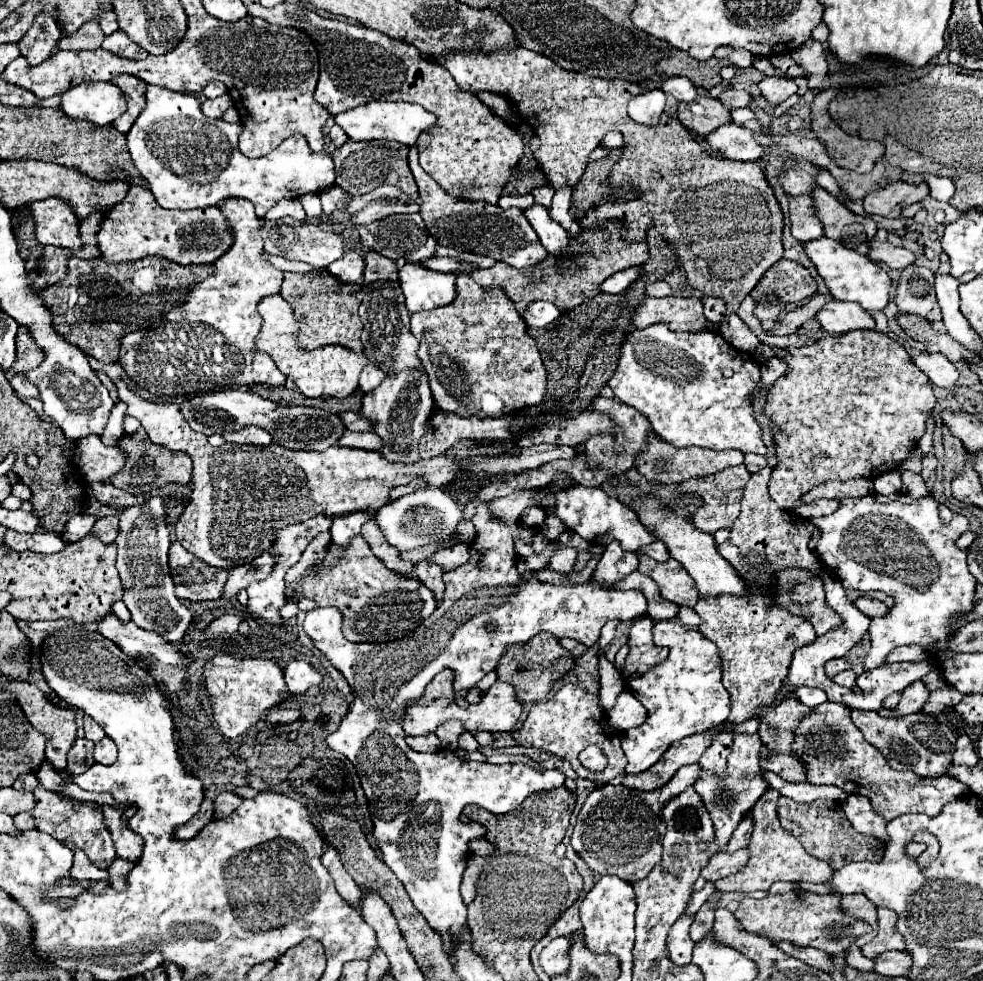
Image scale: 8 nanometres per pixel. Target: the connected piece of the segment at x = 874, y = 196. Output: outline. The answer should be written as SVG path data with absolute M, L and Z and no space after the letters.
M904 181L890 183L882 191L874 191L864 199L864 211L868 215L882 215L882 217L900 217L900 209L912 203L922 201L928 197L926 185L910 185Z

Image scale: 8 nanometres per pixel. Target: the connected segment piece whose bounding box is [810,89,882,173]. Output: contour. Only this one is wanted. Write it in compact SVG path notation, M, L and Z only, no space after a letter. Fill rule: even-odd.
M826 89L816 95L810 109L810 129L816 133L818 141L824 143L826 153L836 161L836 165L856 173L868 173L882 157L882 143L854 139L830 119L828 103L834 93L838 93L838 89Z

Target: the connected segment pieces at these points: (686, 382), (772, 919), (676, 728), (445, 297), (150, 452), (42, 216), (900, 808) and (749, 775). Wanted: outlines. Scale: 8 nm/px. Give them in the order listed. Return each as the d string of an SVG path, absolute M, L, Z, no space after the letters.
M654 323L646 329L632 329L626 331L626 339L622 343L620 355L618 355L618 365L614 375L608 381L608 387L614 391L614 397L624 403L634 407L636 411L640 411L652 425L654 433L662 439L666 439L668 443L674 443L676 447L688 447L688 445L696 445L696 447L706 447L706 449L754 449L754 441L762 441L760 437L760 427L756 423L756 419L752 417L752 397L748 397L748 393L760 383L760 363L754 361L748 353L734 349L730 343L726 343L720 333L716 331L702 331L702 333L678 333L678 331L670 331L666 323Z
M790 891L780 895L768 893L764 899L742 899L734 917L748 933L762 935L766 939L784 939L798 947L816 947L826 953L842 953L862 933L872 931L872 927L866 927L842 913L838 901L840 895L816 895L808 891Z
M678 621L656 623L652 635L654 643L668 647L670 653L666 661L650 667L644 675L628 683L630 693L648 711L640 727L622 733L622 751L628 759L626 773L630 775L650 769L672 743L718 727L730 713L730 697L722 685L722 659L718 647L700 631L686 629Z
M406 263L398 269L398 281L410 313L430 311L452 303L456 295L456 275L438 273L420 263Z
M138 429L132 435L124 435L120 439L120 449L126 453L126 463L122 467L122 471L118 475L114 475L114 479L110 479L110 483L118 489L130 491L134 495L144 495L144 493L152 493L158 491L160 487L164 487L166 483L178 483L178 485L186 485L190 481L192 475L192 463L190 457L182 451L170 451L162 445L154 445L144 429Z
M58 199L34 201L28 205L34 217L34 233L40 245L54 245L66 249L82 249L80 221Z
M826 701L808 709L796 727L792 751L802 759L806 779L812 785L836 785L850 795L868 797L872 809L886 821L906 813L926 813L936 817L946 803L964 797L966 787L954 777L918 777L914 773L890 769L884 755L880 755L880 751L876 751L852 723L850 711L852 709L842 703Z
M734 735L734 747L732 747L732 753L728 755L726 771L722 775L716 775L712 771L700 769L698 779L694 781L694 789L700 795L706 811L710 813L710 819L714 821L716 839L718 839L720 849L726 847L726 843L730 841L738 823L746 817L746 813L752 809L752 805L768 789L768 783L762 777L762 771L758 765L758 755L760 755L760 739L756 735Z

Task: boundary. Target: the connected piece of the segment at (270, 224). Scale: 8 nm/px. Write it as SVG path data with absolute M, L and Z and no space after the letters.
M294 219L266 221L262 227L262 239L264 239L266 253L278 255L284 259L292 259L292 261L304 261L318 269L324 269L334 259L338 259L344 253L344 243L346 243L342 235L338 233L328 233L328 231L322 231L314 223L304 223L304 221L294 221Z

